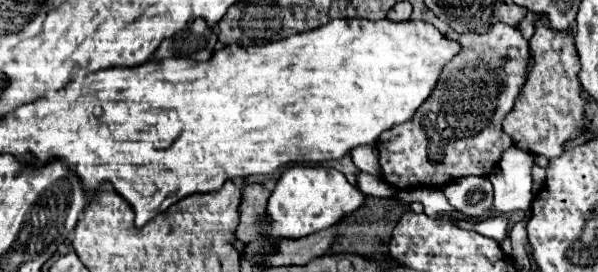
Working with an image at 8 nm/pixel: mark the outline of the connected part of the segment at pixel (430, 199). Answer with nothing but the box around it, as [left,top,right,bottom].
[397,189,465,219]

